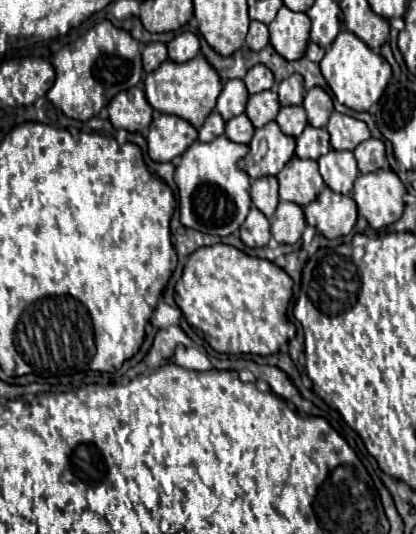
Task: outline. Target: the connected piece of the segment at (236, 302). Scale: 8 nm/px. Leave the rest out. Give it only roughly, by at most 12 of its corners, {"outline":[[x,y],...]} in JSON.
{"outline":[[217,243],[175,303],[215,351],[273,355],[296,334],[293,279]]}

